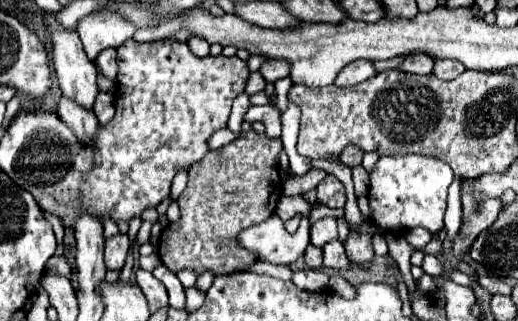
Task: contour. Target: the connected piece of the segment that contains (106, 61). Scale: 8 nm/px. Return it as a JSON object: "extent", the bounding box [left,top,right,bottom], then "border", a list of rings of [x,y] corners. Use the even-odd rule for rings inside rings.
{"extent":[95,49,117,81],"border":[[[105,49],[95,59],[97,69],[101,71],[101,75],[107,77],[107,79],[111,79],[111,81],[115,81],[115,77],[117,77],[117,63],[115,63],[115,59],[117,59],[117,49]]]}

